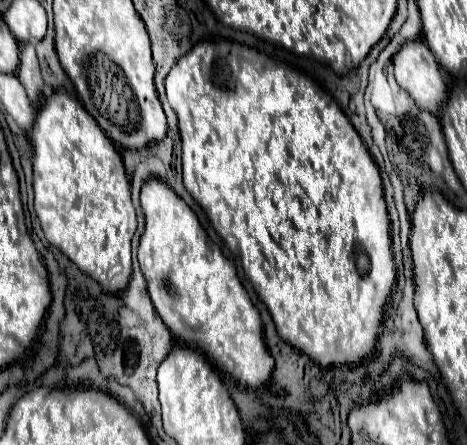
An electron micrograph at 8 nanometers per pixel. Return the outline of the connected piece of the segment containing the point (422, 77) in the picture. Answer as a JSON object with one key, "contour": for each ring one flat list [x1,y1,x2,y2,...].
{"contour":[[421,41,405,43,395,55,393,67,397,83,411,95,415,105,439,115,447,97,447,83,429,47]]}

